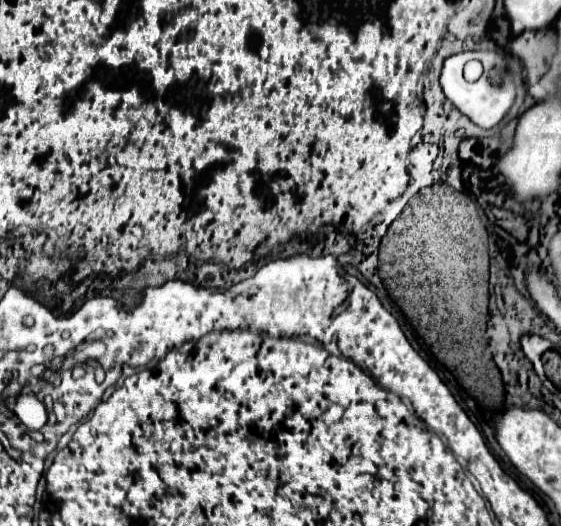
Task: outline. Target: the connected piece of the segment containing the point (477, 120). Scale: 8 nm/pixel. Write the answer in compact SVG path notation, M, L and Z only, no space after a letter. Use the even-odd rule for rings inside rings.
M460 52L460 54L454 54L454 56L450 56L450 58L444 60L444 68L442 68L442 76L440 76L440 80L442 80L442 90L444 90L446 98L448 98L464 116L468 116L476 126L486 128L486 130L488 130L488 128L494 128L494 126L506 116L506 112L508 112L510 106L514 104L514 96L516 96L516 90L514 90L514 84L512 84L512 78L510 78L510 76L506 76L500 86L490 84L488 72L494 70L494 68L504 68L502 58L496 56L494 52ZM472 58L476 58L476 60L480 60L480 62L484 64L484 76L482 76L478 82L474 82L474 84L472 84L472 82L466 82L464 76L462 76L464 64L466 64L468 60L472 60Z

